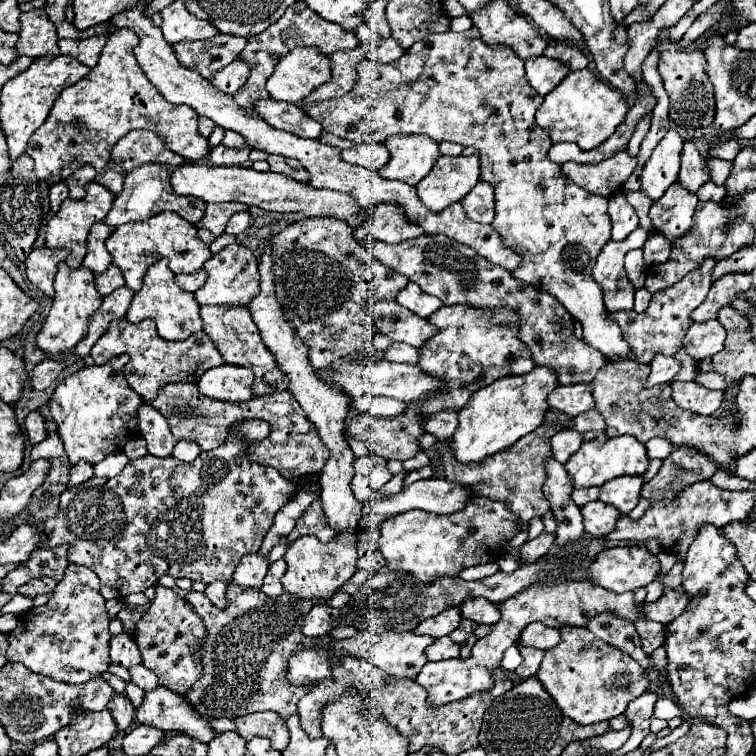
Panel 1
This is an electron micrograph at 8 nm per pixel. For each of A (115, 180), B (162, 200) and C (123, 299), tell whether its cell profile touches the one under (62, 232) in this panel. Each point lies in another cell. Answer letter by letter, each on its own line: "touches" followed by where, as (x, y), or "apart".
A: touches (105, 187)
B: touches (109, 209)
C: apart

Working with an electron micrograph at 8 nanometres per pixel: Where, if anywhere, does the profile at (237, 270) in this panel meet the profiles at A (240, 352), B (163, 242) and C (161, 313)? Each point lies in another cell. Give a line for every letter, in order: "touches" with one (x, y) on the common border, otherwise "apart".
A: touches (224, 304)
B: touches (206, 260)
C: touches (195, 300)

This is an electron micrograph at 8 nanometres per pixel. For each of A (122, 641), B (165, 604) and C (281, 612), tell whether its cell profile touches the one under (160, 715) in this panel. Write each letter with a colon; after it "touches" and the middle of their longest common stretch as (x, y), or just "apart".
A: apart
B: touches (171, 690)
C: touches (191, 706)

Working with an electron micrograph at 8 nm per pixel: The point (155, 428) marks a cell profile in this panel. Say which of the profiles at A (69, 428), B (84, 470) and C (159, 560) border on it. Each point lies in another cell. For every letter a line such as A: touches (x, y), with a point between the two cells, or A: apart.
A: touches (136, 418)
B: apart
C: touches (159, 456)

